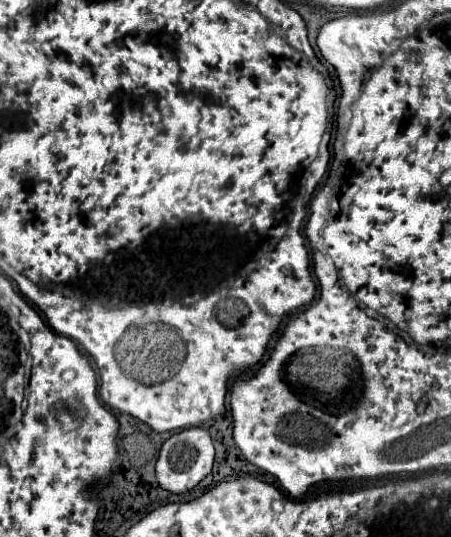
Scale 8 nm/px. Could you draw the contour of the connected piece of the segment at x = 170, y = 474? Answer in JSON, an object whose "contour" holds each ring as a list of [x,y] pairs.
{"contour":[[[191,427],[181,433],[171,435],[163,443],[159,457],[157,457],[157,465],[155,465],[155,475],[157,475],[159,487],[169,493],[177,493],[177,495],[193,489],[205,475],[211,473],[213,455],[215,455],[215,449],[213,449],[209,431],[205,427]]]}

